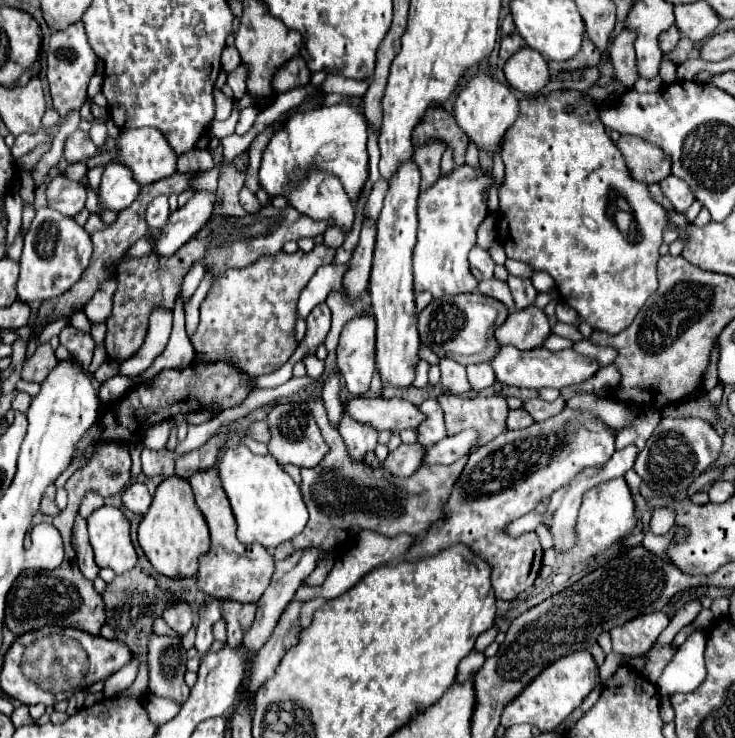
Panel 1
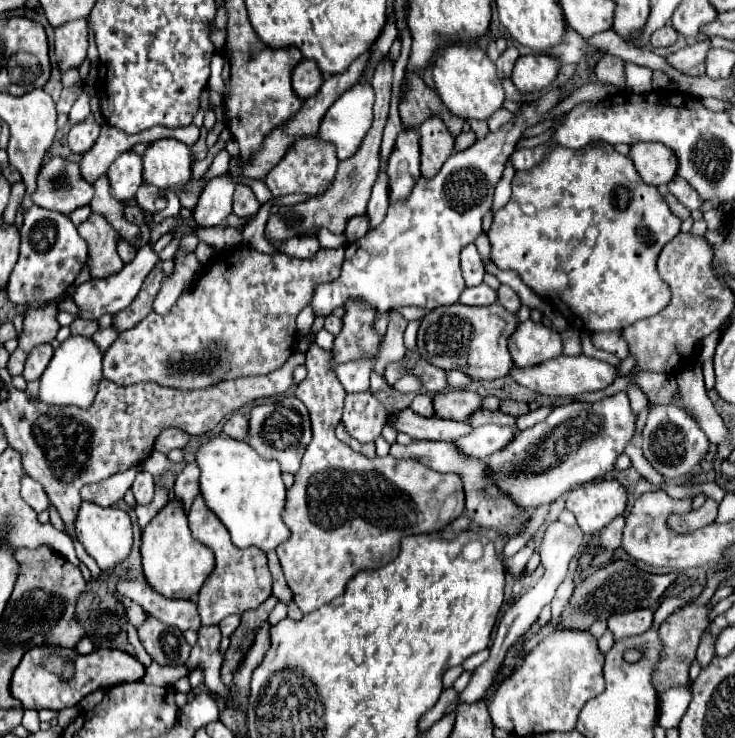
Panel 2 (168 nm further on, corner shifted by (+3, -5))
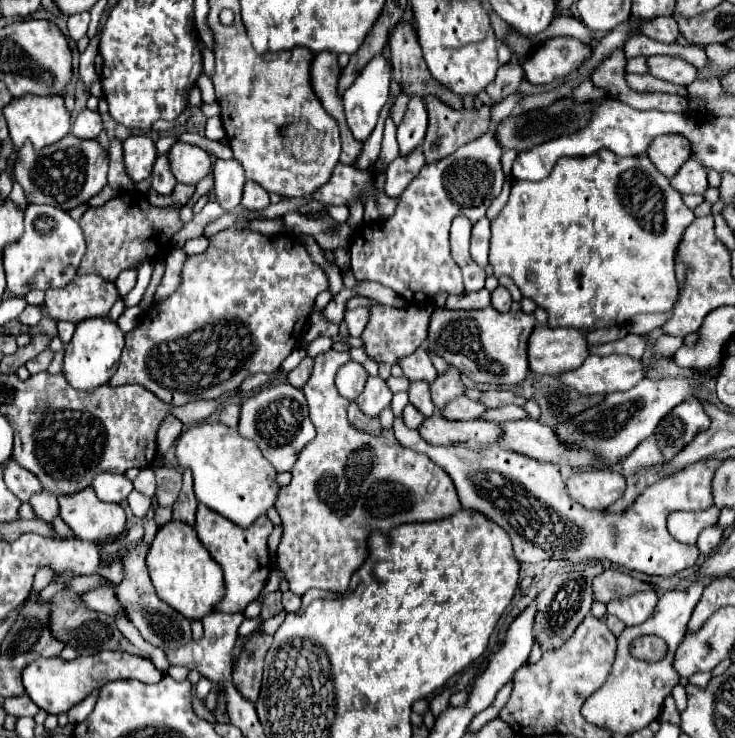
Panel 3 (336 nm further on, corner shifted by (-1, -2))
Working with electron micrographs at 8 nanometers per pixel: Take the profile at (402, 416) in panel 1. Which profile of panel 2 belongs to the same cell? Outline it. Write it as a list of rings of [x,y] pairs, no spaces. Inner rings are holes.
[[[410,407],[398,413],[390,413],[390,425],[398,433],[406,433],[412,439],[430,439],[430,441],[454,441],[462,435],[468,435],[472,429],[468,423],[448,421],[436,415],[432,417],[416,415]]]

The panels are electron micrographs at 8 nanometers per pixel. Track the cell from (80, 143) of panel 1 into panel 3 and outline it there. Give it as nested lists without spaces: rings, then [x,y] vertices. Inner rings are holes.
[[[80,110],[74,124],[72,124],[72,134],[78,136],[78,138],[98,138],[98,134],[102,132],[102,118],[98,112],[94,110]]]

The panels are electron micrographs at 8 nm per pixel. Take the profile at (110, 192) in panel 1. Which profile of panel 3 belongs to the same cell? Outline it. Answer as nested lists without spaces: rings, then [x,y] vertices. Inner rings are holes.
[[[134,134],[124,140],[124,162],[126,172],[134,182],[146,180],[156,162],[156,146],[150,136]]]

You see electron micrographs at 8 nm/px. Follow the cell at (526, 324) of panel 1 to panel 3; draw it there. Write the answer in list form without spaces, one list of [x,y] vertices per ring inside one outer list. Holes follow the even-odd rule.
[[[536,326],[530,344],[528,360],[534,374],[558,376],[576,370],[588,358],[586,336],[574,328],[548,328]]]

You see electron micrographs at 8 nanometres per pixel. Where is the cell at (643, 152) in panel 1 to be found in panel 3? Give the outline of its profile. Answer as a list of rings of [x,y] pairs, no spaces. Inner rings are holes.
[[[682,134],[658,136],[648,148],[648,156],[666,178],[672,178],[692,156],[692,144]]]

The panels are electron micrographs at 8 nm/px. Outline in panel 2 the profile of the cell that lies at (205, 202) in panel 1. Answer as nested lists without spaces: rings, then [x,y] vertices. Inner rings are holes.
[[[222,175],[212,179],[198,197],[198,203],[192,211],[194,223],[198,227],[222,225],[226,217],[232,213],[232,193],[234,193],[234,183],[230,183],[228,177]]]

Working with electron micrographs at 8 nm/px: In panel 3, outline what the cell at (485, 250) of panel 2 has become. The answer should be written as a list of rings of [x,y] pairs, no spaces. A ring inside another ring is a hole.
[[[484,216],[480,222],[474,224],[470,238],[470,256],[482,268],[488,264],[488,240],[490,240],[490,220]]]

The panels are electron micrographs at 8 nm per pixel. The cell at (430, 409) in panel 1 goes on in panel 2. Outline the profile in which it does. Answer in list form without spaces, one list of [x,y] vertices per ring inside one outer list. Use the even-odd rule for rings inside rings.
[[[416,395],[410,409],[414,409],[418,415],[434,415],[432,399],[428,395]]]

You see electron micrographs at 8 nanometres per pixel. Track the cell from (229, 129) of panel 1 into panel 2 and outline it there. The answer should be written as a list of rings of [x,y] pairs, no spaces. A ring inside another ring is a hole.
[[[224,148],[218,155],[214,158],[211,166],[205,173],[206,179],[211,180],[216,176],[225,174],[228,171],[228,164],[230,160],[230,155],[227,150]]]

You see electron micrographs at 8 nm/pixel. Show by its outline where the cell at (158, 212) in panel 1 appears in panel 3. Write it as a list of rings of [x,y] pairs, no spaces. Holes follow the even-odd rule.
[[[168,152],[158,156],[154,170],[152,170],[152,188],[158,190],[160,194],[172,194],[176,186],[176,178],[170,170],[170,160],[168,160]]]

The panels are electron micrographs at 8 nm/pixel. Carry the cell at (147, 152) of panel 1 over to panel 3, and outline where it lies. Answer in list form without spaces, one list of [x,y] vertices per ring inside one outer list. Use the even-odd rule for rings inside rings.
[[[176,142],[170,148],[170,164],[176,180],[190,186],[196,186],[202,178],[212,174],[208,152],[186,142]]]

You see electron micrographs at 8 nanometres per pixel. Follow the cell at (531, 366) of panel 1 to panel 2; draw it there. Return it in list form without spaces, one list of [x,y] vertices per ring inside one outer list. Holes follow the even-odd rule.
[[[560,355],[556,359],[550,359],[546,363],[532,365],[532,367],[518,367],[518,365],[514,365],[508,375],[518,385],[528,387],[528,389],[532,389],[532,391],[536,391],[540,395],[548,395],[548,397],[574,397],[578,393],[598,391],[598,389],[608,387],[616,379],[616,367],[612,367],[606,361],[586,357],[586,355],[578,355],[578,357]]]

